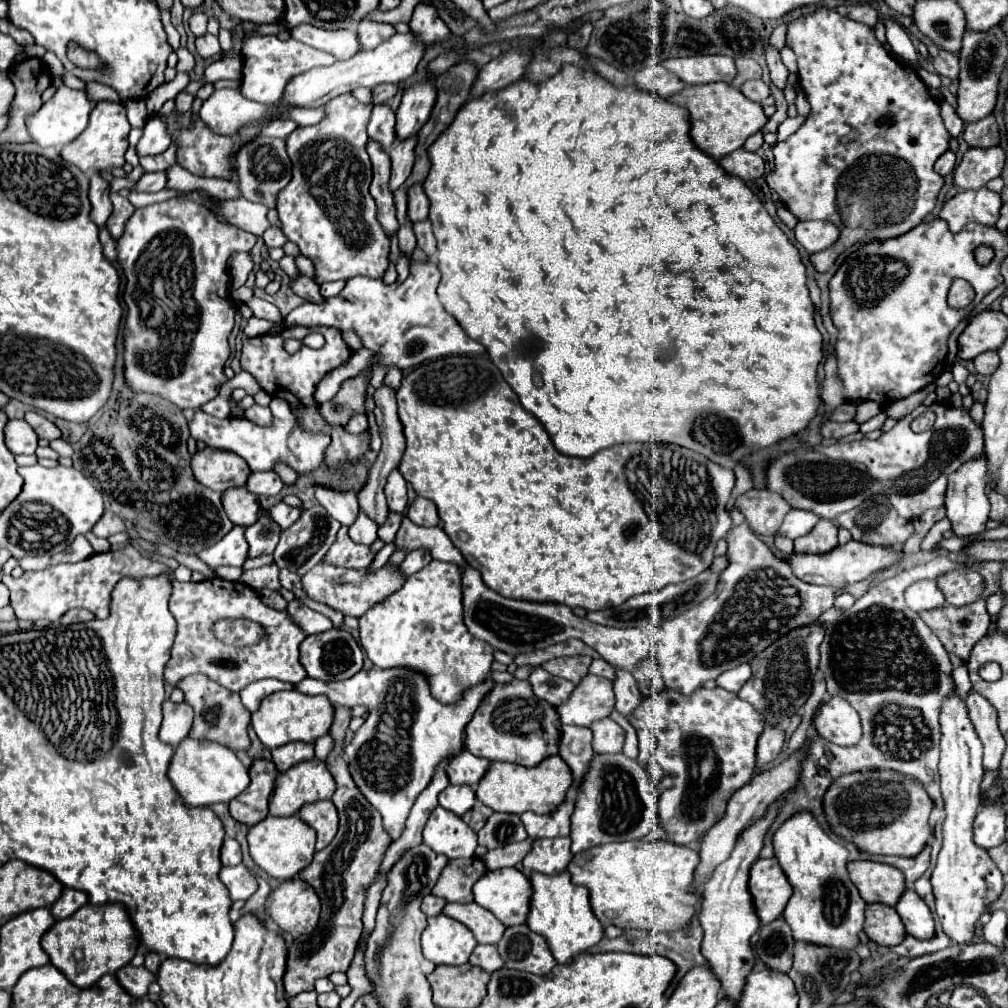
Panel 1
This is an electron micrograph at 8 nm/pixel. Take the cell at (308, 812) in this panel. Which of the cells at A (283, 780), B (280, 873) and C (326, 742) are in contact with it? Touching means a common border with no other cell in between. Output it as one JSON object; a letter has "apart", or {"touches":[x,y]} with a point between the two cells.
{"A":{"touches":[312,802]},"B":{"touches":[311,827]},"C":"apart"}

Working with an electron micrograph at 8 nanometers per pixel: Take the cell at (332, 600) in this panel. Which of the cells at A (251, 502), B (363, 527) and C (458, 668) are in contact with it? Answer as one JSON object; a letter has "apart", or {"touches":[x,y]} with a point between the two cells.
{"A":"apart","B":"apart","C":{"touches":[383,598]}}

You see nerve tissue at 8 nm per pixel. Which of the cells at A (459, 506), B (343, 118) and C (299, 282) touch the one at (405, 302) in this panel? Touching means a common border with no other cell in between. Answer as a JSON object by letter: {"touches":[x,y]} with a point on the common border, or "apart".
{"A":{"touches":[444,357]},"B":{"touches":[364,276]},"C":{"touches":[315,302]}}

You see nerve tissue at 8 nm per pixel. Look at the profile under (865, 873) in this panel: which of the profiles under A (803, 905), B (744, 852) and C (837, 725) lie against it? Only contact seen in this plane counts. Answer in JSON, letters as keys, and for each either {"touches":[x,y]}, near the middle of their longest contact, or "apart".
{"A":{"touches":[855,884]},"B":"apart","C":"apart"}

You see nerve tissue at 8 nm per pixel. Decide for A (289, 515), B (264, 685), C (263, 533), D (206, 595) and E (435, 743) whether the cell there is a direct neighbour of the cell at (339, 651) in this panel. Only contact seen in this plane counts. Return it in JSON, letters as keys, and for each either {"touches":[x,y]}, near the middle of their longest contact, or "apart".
{"A":"apart","B":"apart","C":"apart","D":{"touches":[299,658]},"E":{"touches":[334,680]}}

